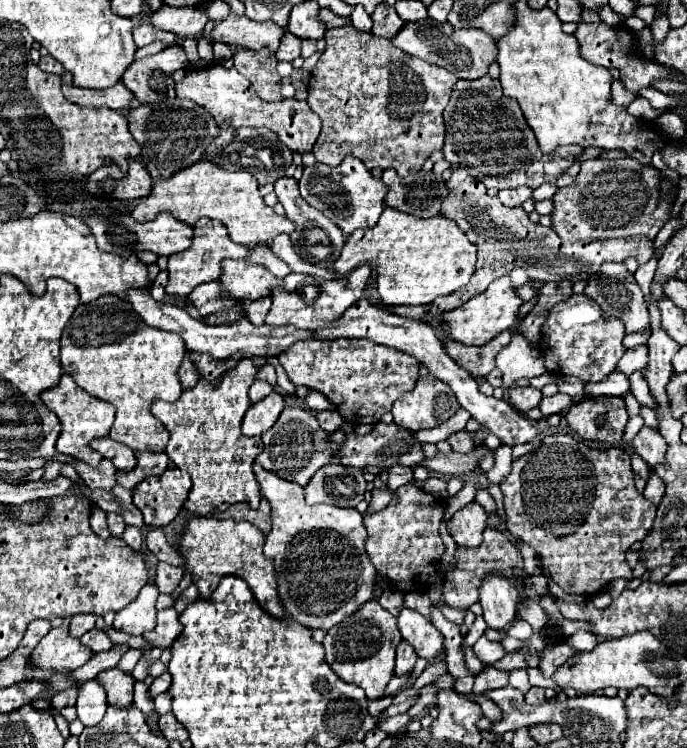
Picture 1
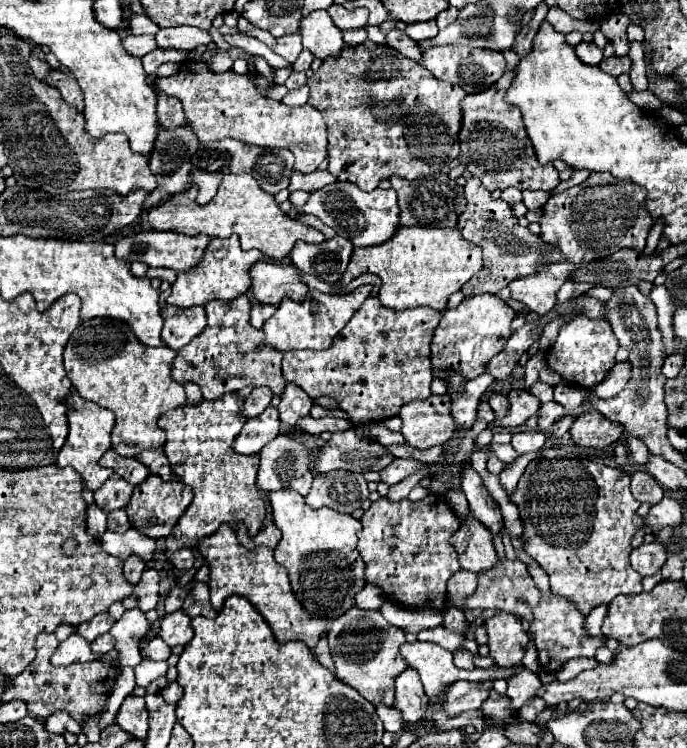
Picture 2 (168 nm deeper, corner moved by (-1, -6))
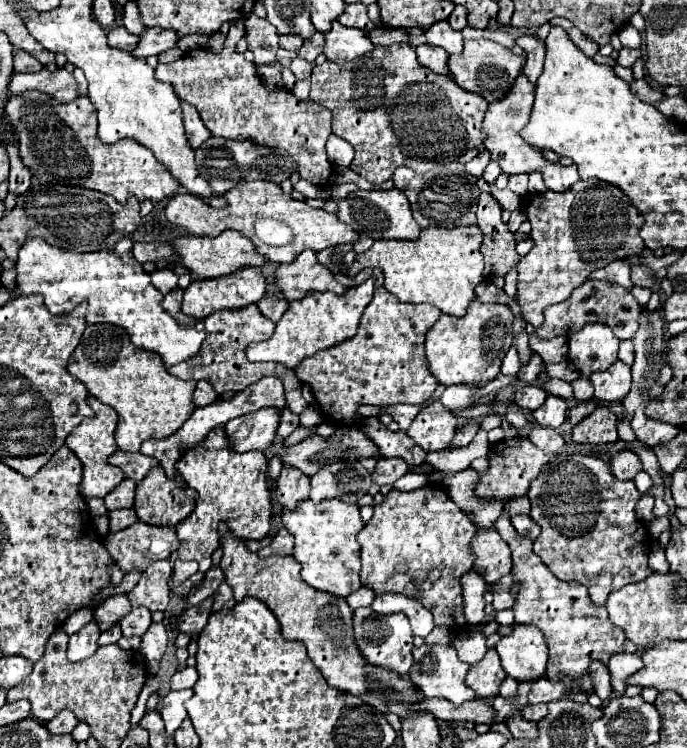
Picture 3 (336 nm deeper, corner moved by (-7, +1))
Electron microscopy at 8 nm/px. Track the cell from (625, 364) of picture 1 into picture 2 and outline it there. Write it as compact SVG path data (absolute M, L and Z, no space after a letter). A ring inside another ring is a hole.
M615 363L613 369L607 373L607 377L591 389L593 395L597 395L599 399L611 399L615 397L623 387L625 383L629 381L629 363Z

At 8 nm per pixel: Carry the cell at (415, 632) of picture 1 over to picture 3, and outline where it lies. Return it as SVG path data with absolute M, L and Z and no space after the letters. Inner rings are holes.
M423 644L421 648L413 648L413 658L415 658L415 664L411 666L409 676L411 676L411 682L425 692L425 696L445 698L455 706L475 698L475 692L471 692L471 688L465 686L465 676L471 666L459 660L457 650L451 644Z

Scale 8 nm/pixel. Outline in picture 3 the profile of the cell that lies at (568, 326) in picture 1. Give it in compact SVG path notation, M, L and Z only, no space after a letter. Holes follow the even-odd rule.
M585 324L569 336L569 362L575 364L581 376L607 370L617 360L619 338L603 324Z

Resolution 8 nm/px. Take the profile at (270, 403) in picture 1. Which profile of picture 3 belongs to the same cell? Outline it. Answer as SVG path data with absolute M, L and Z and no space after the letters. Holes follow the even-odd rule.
M263 408L227 422L225 428L231 448L235 452L269 450L271 444L275 442L279 420L281 420L281 412L277 408Z

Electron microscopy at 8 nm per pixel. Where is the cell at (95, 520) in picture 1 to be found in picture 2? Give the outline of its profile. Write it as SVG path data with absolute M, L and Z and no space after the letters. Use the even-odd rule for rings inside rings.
M129 529L127 533L105 531L101 537L101 545L109 555L119 557L121 561L125 561L131 555L137 555L143 561L151 561L157 551L155 539L139 533L137 529Z

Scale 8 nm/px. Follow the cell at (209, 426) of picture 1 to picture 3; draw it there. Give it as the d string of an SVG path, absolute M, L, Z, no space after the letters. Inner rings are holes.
M225 426L221 428L213 428L195 448L187 448L181 452L181 458L177 460L177 470L181 472L181 476L185 478L185 482L197 490L197 504L195 510L177 524L177 536L179 536L179 550L175 550L171 554L171 560L181 558L181 560L197 560L199 562L199 570L187 578L185 582L181 582L179 586L173 586L173 592L179 596L187 596L189 590L193 586L197 586L205 572L211 568L211 554L219 548L219 534L217 534L217 524L221 520L225 520L231 528L231 532L235 536L239 536L241 540L261 540L267 536L269 528L271 528L271 494L269 494L269 486L267 486L267 458L263 452L245 452L245 454L235 454L233 448L229 446L229 438L225 432Z

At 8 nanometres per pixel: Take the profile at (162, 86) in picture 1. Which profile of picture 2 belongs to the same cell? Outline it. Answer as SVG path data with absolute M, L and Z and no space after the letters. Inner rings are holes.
M157 93L157 115L159 115L159 123L165 129L177 129L177 127L185 127L187 125L187 117L183 115L183 107L181 101L175 97L167 97Z

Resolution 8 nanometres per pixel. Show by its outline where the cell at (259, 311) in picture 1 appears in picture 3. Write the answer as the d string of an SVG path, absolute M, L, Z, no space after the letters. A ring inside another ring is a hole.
M265 296L263 300L259 300L259 310L265 318L273 320L273 322L279 322L279 318L283 316L283 312L287 310L289 302L285 298L275 298L275 296Z

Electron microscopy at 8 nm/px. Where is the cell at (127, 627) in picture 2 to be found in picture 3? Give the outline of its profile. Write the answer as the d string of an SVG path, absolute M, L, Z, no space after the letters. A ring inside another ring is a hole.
M135 608L119 620L119 626L123 628L125 638L143 636L151 626L151 612L147 608Z

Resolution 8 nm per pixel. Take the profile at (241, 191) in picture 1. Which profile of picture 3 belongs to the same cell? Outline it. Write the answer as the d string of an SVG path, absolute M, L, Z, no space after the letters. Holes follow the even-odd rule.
M255 180L255 182L243 182L233 186L229 192L225 192L225 202L227 206L223 208L213 208L209 206L201 196L191 196L191 194L175 194L173 198L169 198L167 208L165 208L165 216L171 224L185 228L189 234L195 236L217 236L223 230L239 230L243 236L247 236L249 240L255 242L257 252L261 256L265 256L271 262L283 264L283 262L293 262L297 254L301 254L303 250L311 248L315 252L327 248L327 246L335 246L335 244L345 244L345 242L355 242L357 240L357 232L347 226L341 224L335 214L329 214L325 210L317 210L317 208L309 208L303 202L293 200L291 196L283 194L283 190L279 188L279 184L271 184L267 180ZM261 216L267 218L275 218L285 222L291 230L293 230L293 240L291 244L285 246L265 246L257 240L257 236L253 234L253 222Z

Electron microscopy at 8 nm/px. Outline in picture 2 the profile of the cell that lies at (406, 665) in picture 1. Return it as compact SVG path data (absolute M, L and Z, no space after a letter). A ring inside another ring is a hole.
M405 669L395 679L395 703L393 707L401 711L405 729L417 729L425 717L429 697L423 691L419 675L413 669Z

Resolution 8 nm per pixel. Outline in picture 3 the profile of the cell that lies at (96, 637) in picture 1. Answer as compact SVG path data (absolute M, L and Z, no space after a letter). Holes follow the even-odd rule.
M115 624L115 626L109 628L107 632L101 632L99 644L101 644L101 646L105 646L105 644L115 644L119 638L121 638L121 628L119 628L119 624Z

